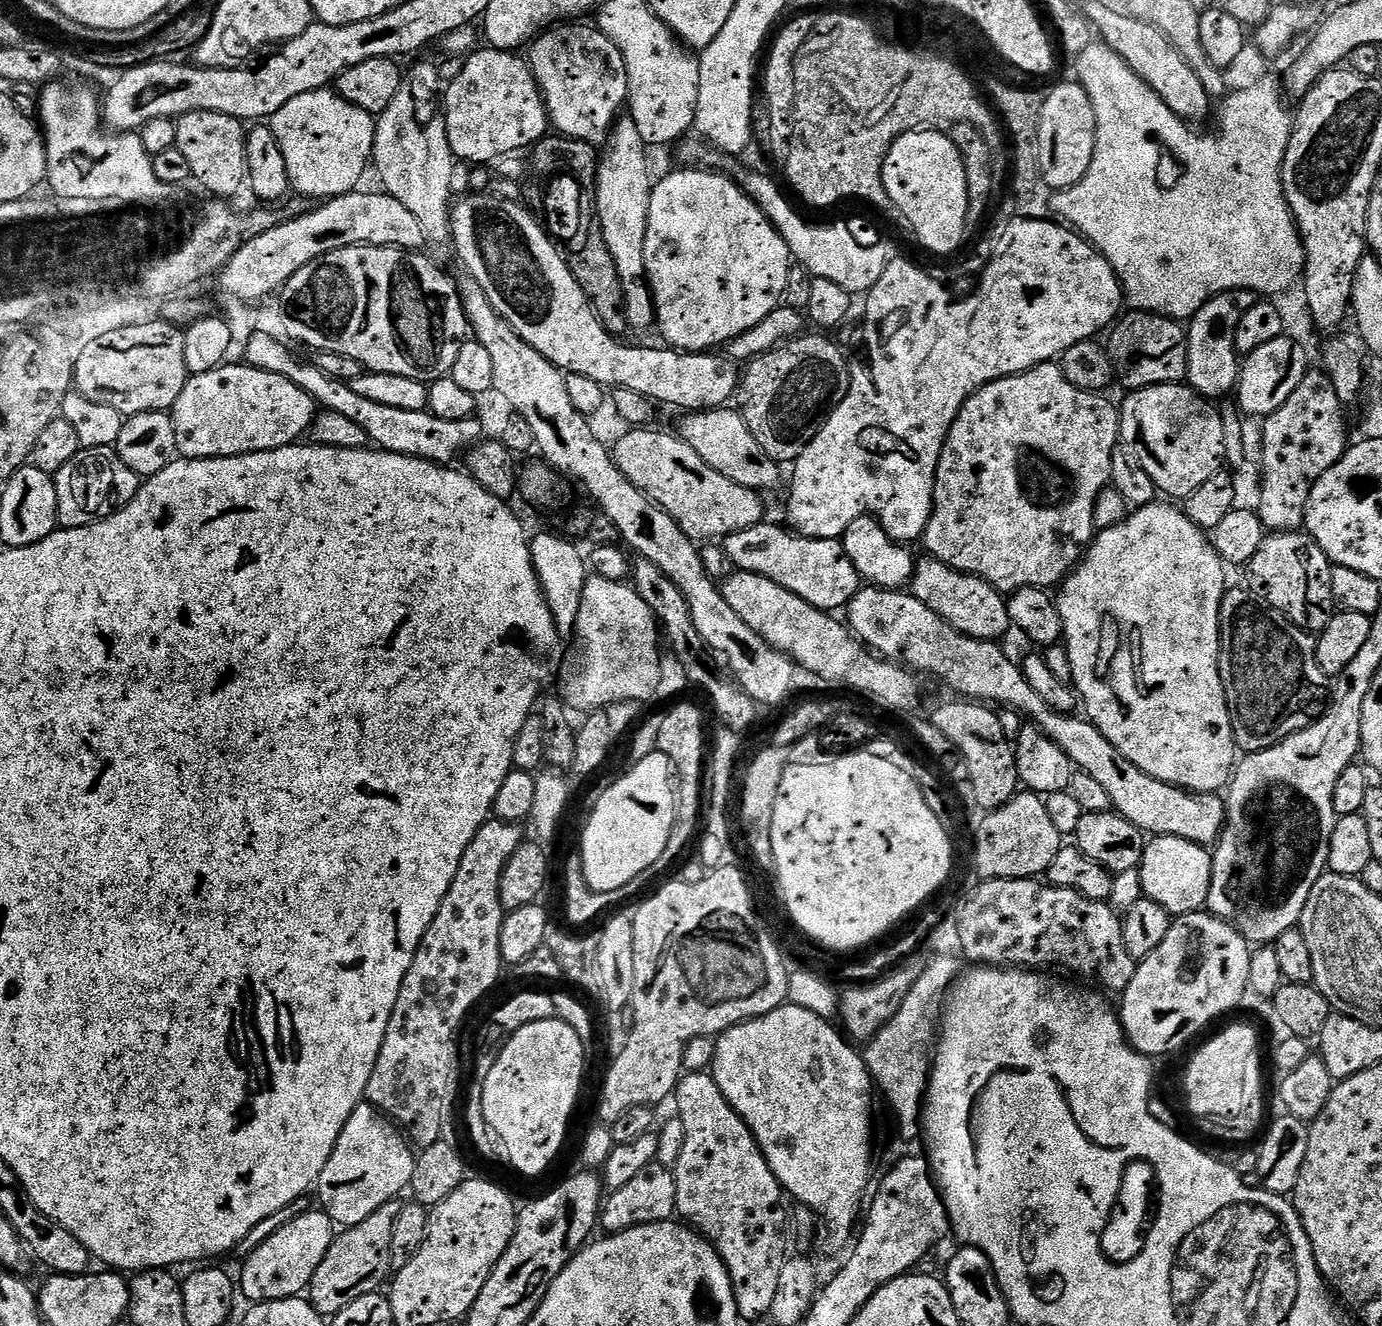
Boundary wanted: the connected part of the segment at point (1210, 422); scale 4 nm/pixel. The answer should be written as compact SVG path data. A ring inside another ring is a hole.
M1184 382L1137 388L1129 391L1127 395L1124 405L1121 403L1118 408L1120 413L1119 443L1123 447L1129 448L1134 454L1134 458L1138 458L1138 462L1142 462L1142 470L1146 470L1146 474L1150 474L1150 478L1163 495L1164 492L1168 495L1165 497L1190 497L1204 482L1209 481L1216 472L1221 471L1222 465L1225 463L1224 418L1221 409L1215 403L1199 396Z

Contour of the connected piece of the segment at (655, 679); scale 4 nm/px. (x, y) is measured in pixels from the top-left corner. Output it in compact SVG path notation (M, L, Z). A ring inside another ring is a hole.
M593 575L585 579L575 640L580 651L580 669L565 682L562 693L565 705L573 713L597 712L599 708L627 700L647 702L655 694L660 684L662 632L650 606L642 602L631 583L610 582Z

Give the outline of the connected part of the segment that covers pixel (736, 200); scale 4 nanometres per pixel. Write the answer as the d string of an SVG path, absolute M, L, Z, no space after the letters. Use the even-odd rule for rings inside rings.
M692 166L681 167L681 172L672 172L669 176L658 179L652 185L650 192L649 210L646 214L646 250L644 251L644 270L648 287L652 289L652 301L656 307L655 327L660 328L664 335L663 343L667 347L675 348L678 352L707 352L716 350L719 346L727 346L738 334L746 334L750 326L758 326L766 314L781 307L784 299L784 287L788 281L790 267L790 255L786 242L780 236L778 230L768 221L763 210L755 201L745 193L734 181L727 180L724 176L715 176L712 172L695 172Z

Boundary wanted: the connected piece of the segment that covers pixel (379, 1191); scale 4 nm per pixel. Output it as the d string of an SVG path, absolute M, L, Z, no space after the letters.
M362 1102L350 1114L326 1166L318 1181L319 1207L332 1219L333 1224L353 1228L366 1222L374 1210L391 1204L400 1191L412 1183L416 1156L405 1133L383 1112Z

